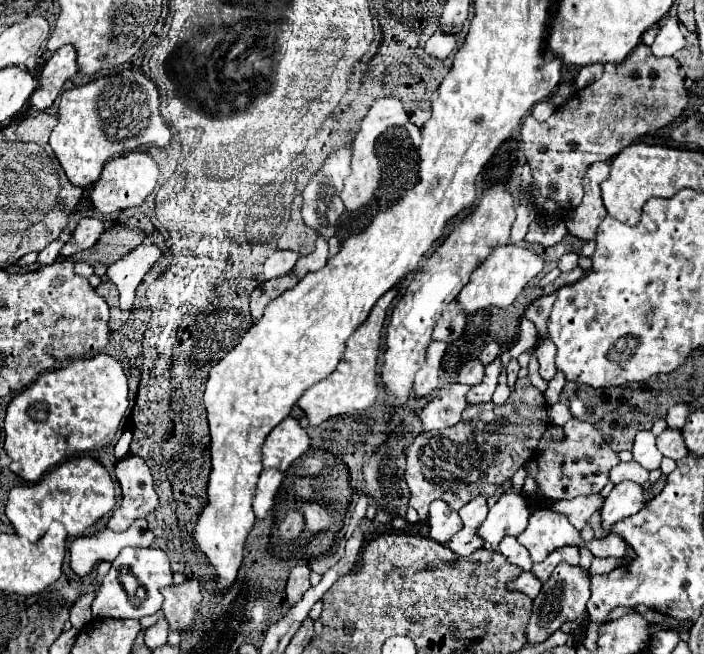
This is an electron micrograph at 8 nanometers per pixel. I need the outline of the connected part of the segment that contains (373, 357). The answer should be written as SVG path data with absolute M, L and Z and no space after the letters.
M390 289L386 295L380 297L380 301L374 305L370 317L354 331L354 335L346 343L346 353L344 353L340 365L336 367L336 371L330 377L326 377L324 381L312 385L298 399L298 407L306 413L310 425L320 425L322 421L326 421L330 417L344 415L344 413L350 413L350 411L368 409L376 403L376 399L380 395L380 387L378 387L380 335L382 335L382 327L384 327L384 321L386 321L386 311L388 311L392 299L396 297L396 293L398 293L398 289Z

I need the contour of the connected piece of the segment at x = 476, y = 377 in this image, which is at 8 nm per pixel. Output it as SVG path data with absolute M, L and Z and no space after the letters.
M468 361L460 371L458 371L458 383L466 385L478 385L484 377L484 365L480 361Z

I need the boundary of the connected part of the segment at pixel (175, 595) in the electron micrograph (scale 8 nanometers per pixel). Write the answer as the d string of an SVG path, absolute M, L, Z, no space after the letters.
M186 581L182 585L170 585L162 589L164 605L162 613L170 623L170 631L186 631L196 617L202 603L202 593L198 581Z

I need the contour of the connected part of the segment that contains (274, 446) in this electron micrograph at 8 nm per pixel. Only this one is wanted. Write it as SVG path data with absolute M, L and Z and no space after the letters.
M290 415L282 423L278 423L266 437L262 449L262 465L264 469L286 471L308 449L310 449L310 437L306 429L300 427L298 419Z

